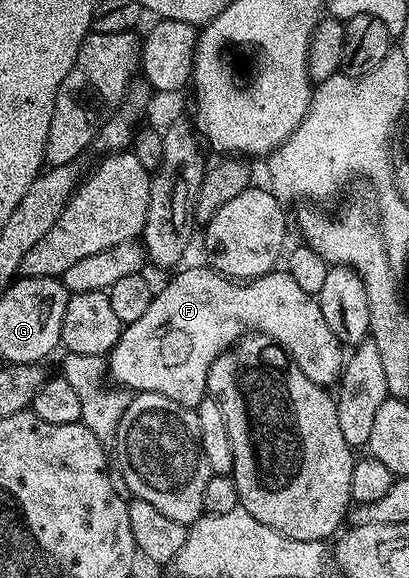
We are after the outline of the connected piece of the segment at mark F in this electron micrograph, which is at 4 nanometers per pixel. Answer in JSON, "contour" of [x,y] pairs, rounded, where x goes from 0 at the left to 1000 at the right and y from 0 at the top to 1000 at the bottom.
{"contour":[[[511,460],[455,464],[428,469],[425,478],[394,500],[379,503],[372,529],[333,557],[301,566],[284,599],[264,618],[264,651],[281,666],[311,675],[379,678],[440,696],[440,702],[482,708],[484,697],[506,685],[504,656],[518,626],[540,609],[599,581],[606,574],[643,574],[663,581],[685,600],[699,604],[699,614],[719,630],[763,654],[763,661],[807,668],[836,649],[841,599],[812,578],[775,517],[743,502],[694,467],[672,467],[628,478],[623,484],[584,488],[565,479],[543,478]]]}

